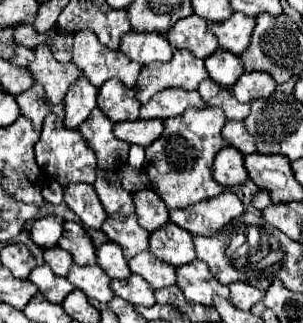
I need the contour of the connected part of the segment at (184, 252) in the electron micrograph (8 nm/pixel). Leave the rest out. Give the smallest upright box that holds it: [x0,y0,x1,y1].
[150,223,196,267]

